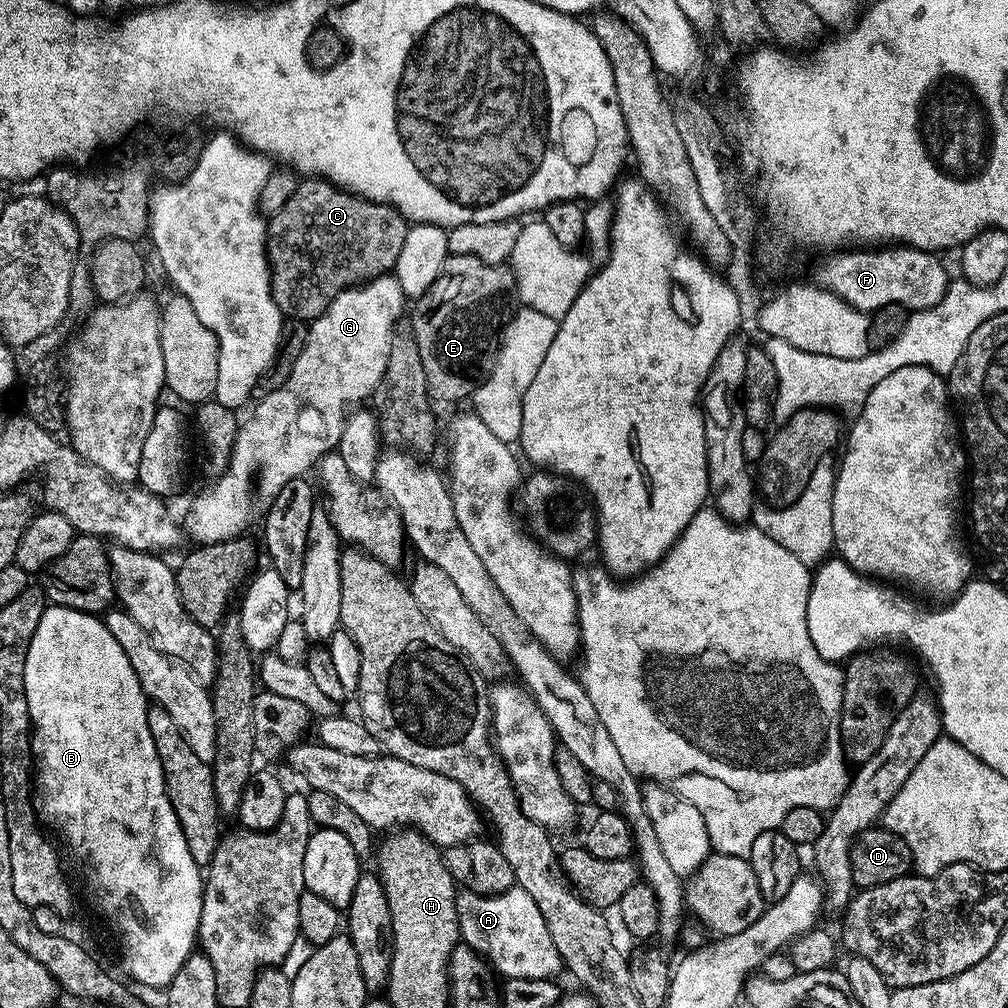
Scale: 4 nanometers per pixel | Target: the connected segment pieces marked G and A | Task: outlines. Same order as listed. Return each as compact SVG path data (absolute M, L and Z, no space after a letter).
M392 274L376 276L363 284L348 288L321 314L311 321L304 349L292 363L292 368L275 388L265 391L260 401L255 401L256 409L252 417L240 425L236 436L228 469L217 475L216 480L201 496L192 500L188 513L182 519L182 528L197 545L220 544L224 540L235 540L252 520L248 503L252 500L252 479L256 476L256 488L264 502L270 502L290 482L299 476L307 477L308 471L319 465L321 456L333 451L339 445L344 429L344 420L350 405L356 406L375 393L386 374L386 358L390 354L392 333L401 323L406 297Z
M513 886L497 896L479 896L476 892L461 891L456 898L456 917L460 923L461 941L469 948L476 949L501 977L510 980L514 978L550 980L559 977L559 972L562 972L562 961L554 946L554 938L550 938L546 918L542 918L542 910L538 910L534 898L530 898L530 894L526 894L526 890L522 890L519 886Z

